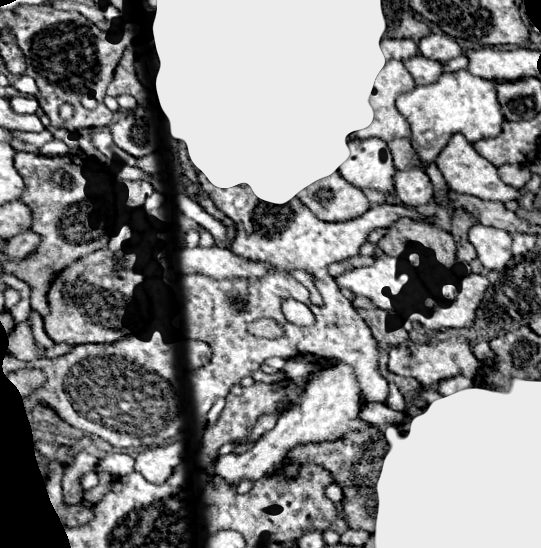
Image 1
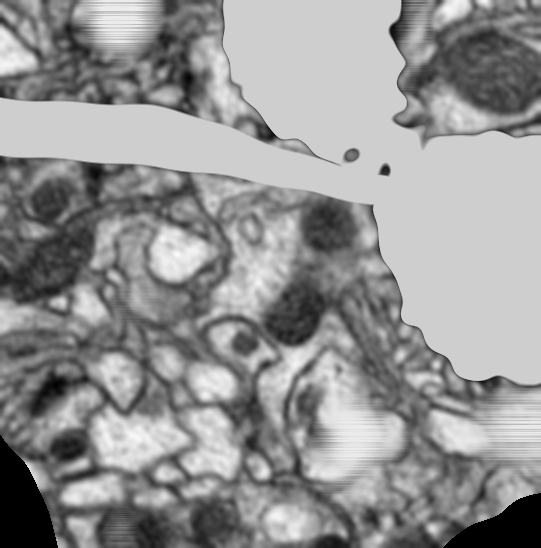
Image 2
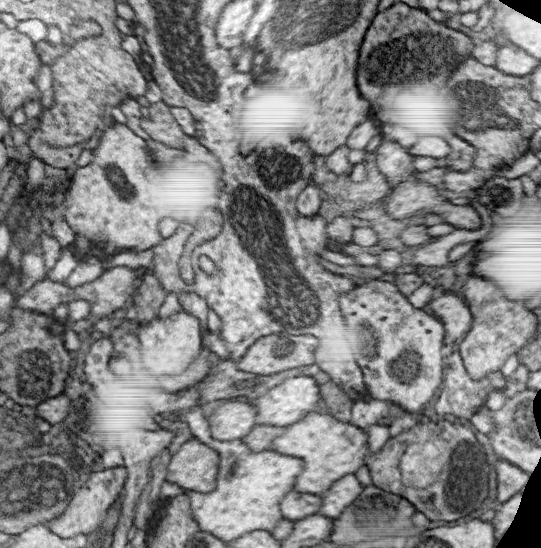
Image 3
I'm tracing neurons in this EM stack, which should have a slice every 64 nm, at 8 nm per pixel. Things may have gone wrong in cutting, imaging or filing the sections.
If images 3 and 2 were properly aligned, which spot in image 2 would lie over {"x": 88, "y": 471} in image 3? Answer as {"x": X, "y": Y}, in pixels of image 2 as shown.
{"x": 29, "y": 294}

